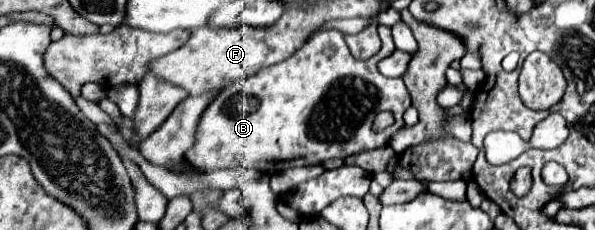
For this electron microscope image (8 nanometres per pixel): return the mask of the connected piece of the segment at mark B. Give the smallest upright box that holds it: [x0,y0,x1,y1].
[185,25,411,173]

